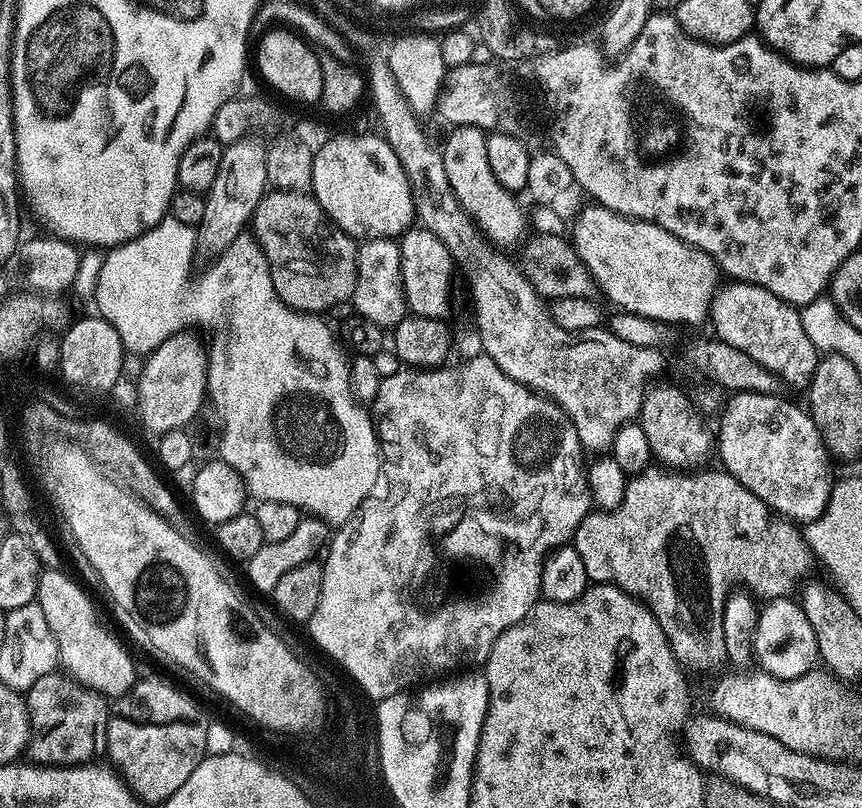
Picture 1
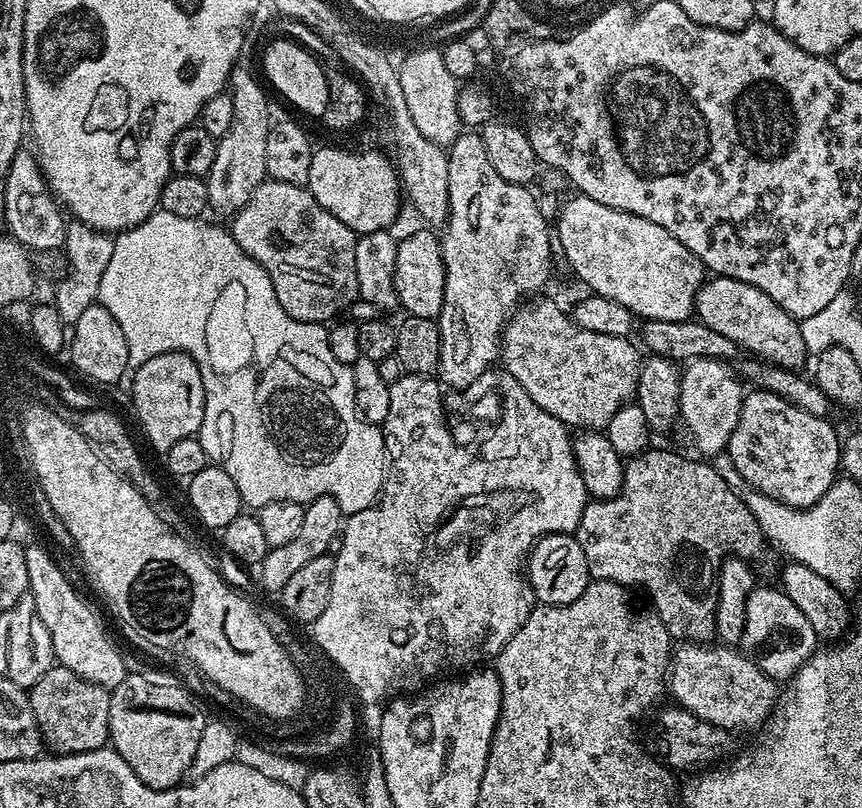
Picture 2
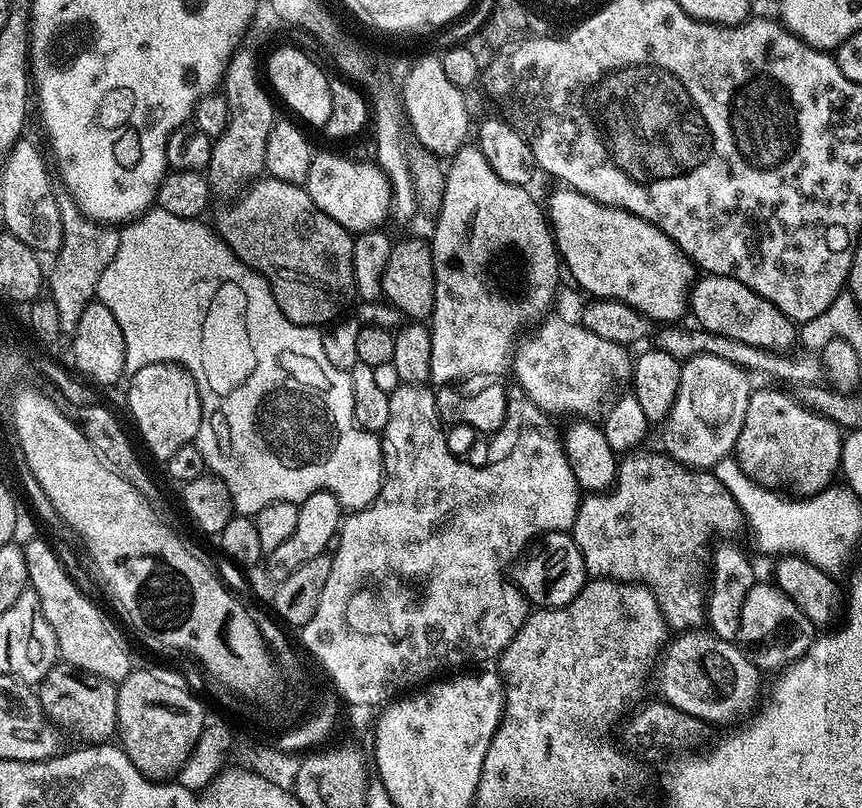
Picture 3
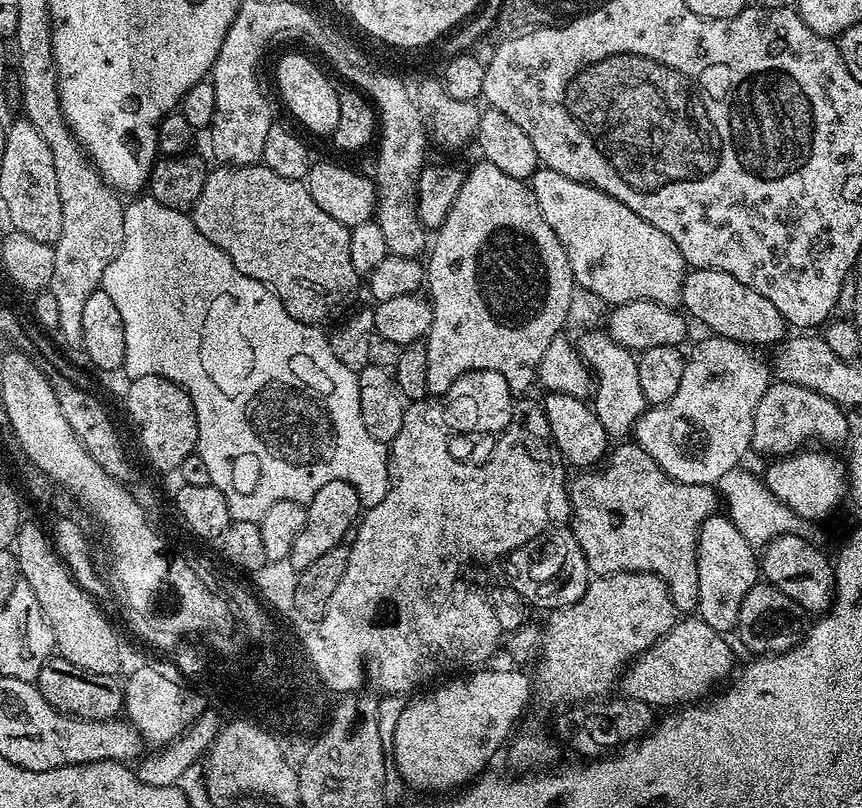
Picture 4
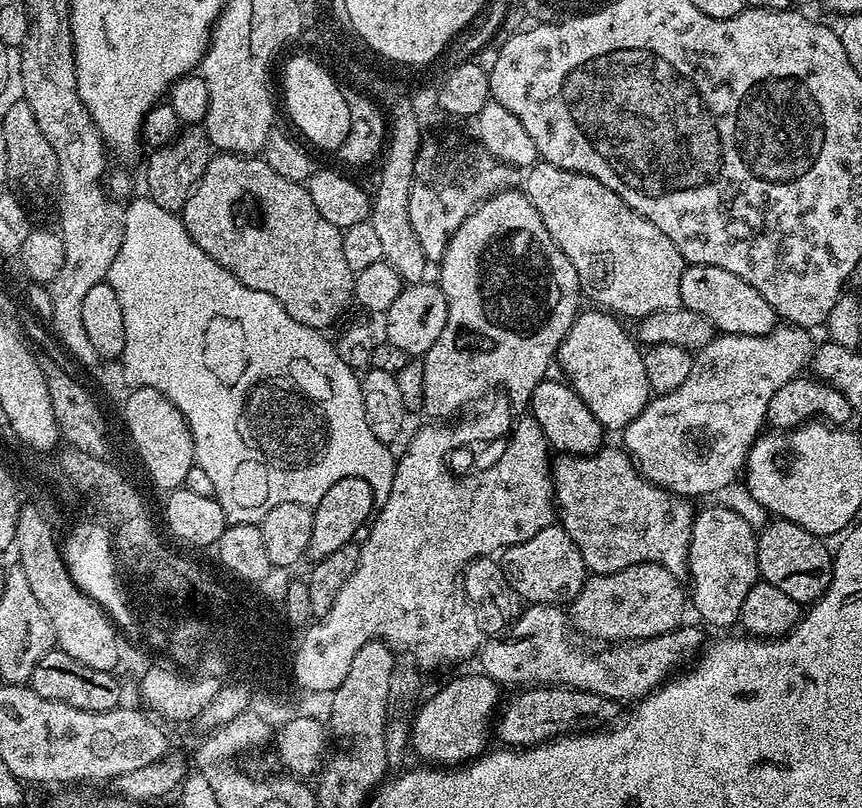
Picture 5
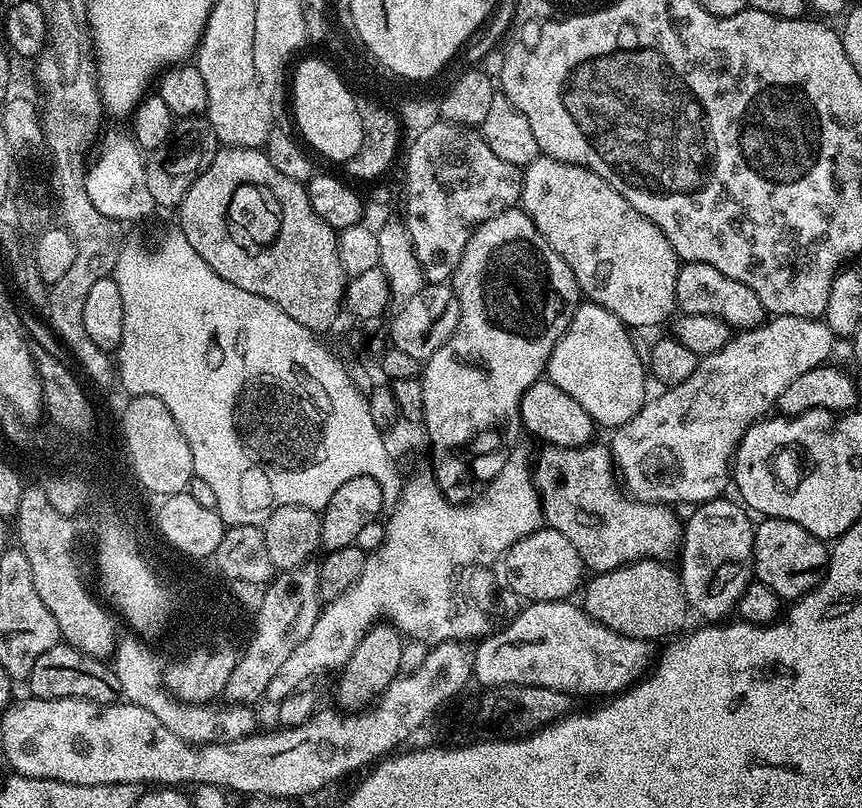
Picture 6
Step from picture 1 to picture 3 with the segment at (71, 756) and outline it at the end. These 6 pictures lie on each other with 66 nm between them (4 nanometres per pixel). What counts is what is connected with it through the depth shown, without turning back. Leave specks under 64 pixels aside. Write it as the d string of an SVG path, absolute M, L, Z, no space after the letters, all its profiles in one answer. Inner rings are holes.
M57 662L38 685L42 710L53 724L77 732L86 742L108 742L117 735L117 685L101 676L89 676L73 664Z

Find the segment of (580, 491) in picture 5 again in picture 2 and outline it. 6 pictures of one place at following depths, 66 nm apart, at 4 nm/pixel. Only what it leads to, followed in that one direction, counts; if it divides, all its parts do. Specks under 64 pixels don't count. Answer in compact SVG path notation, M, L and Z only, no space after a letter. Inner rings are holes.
M649 447L638 456L633 456L624 465L624 485L613 500L592 500L584 507L584 513L574 533L576 541L582 546L582 554L586 554L588 575L592 580L613 580L615 584L622 584L629 590L644 588L649 596L651 607L655 608L658 618L666 626L669 636L676 642L689 644L708 644L716 636L716 581L720 574L720 565L727 556L737 560L755 561L755 556L760 556L766 549L766 541L754 514L746 506L743 495L737 489L731 488L718 474L718 470L711 463L703 459L687 460L676 452L667 452L664 448Z

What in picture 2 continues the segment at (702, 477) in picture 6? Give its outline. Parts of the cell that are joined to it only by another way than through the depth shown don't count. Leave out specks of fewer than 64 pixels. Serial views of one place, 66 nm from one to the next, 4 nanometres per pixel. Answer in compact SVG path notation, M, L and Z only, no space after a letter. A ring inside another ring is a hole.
M694 359L680 377L679 423L692 435L693 446L704 458L715 458L727 449L734 426L738 426L740 407L744 404L745 385L727 366L723 359Z

